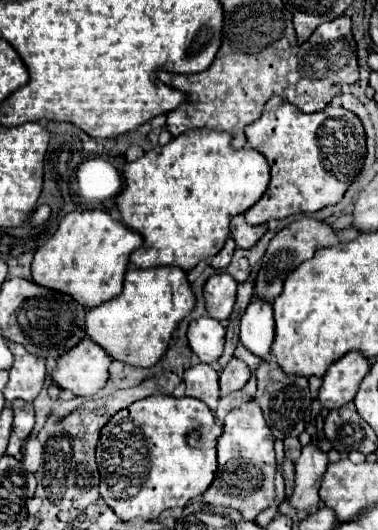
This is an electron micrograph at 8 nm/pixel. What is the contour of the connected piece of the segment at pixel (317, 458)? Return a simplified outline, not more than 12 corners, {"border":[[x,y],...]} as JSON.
{"border":[[316,446],[296,460],[296,488],[288,500],[306,514],[318,506],[328,458]]}

